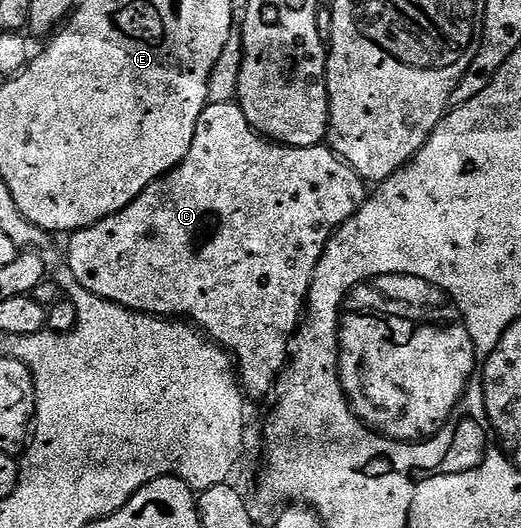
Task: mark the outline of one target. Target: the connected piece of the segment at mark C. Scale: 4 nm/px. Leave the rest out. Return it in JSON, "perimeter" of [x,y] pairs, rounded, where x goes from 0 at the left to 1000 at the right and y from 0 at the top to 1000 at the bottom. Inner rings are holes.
{"perimeter":[[[397,193],[384,214],[384,229],[376,229],[376,259],[369,259],[369,282],[361,282],[361,297],[353,297],[353,305],[345,305],[345,313],[332,316],[315,335],[284,350],[284,358],[276,358],[276,366],[269,366],[269,373],[261,373],[238,396],[200,411],[184,426],[140,439],[132,447],[134,470],[123,491],[138,509],[144,538],[169,547],[169,555],[184,555],[184,563],[200,563],[248,589],[274,589],[278,597],[347,600],[351,606],[370,608],[409,648],[441,667],[466,742],[478,754],[482,748],[488,756],[503,756],[516,741],[520,746],[528,739],[534,714],[549,697],[560,644],[572,633],[587,568],[595,563],[603,511],[610,508],[630,456],[660,426],[660,419],[668,419],[691,396],[691,388],[699,388],[704,367],[704,341],[693,339],[666,309],[658,309],[655,297],[643,294],[631,277],[536,275],[489,248],[455,193]]]}

